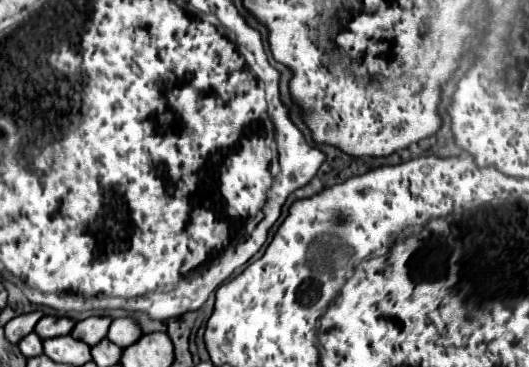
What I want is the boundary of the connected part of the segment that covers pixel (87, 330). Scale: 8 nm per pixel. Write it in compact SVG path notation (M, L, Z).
M91 316L91 318L85 318L85 320L77 322L71 336L89 344L89 346L95 346L107 336L109 324L111 324L109 316Z

